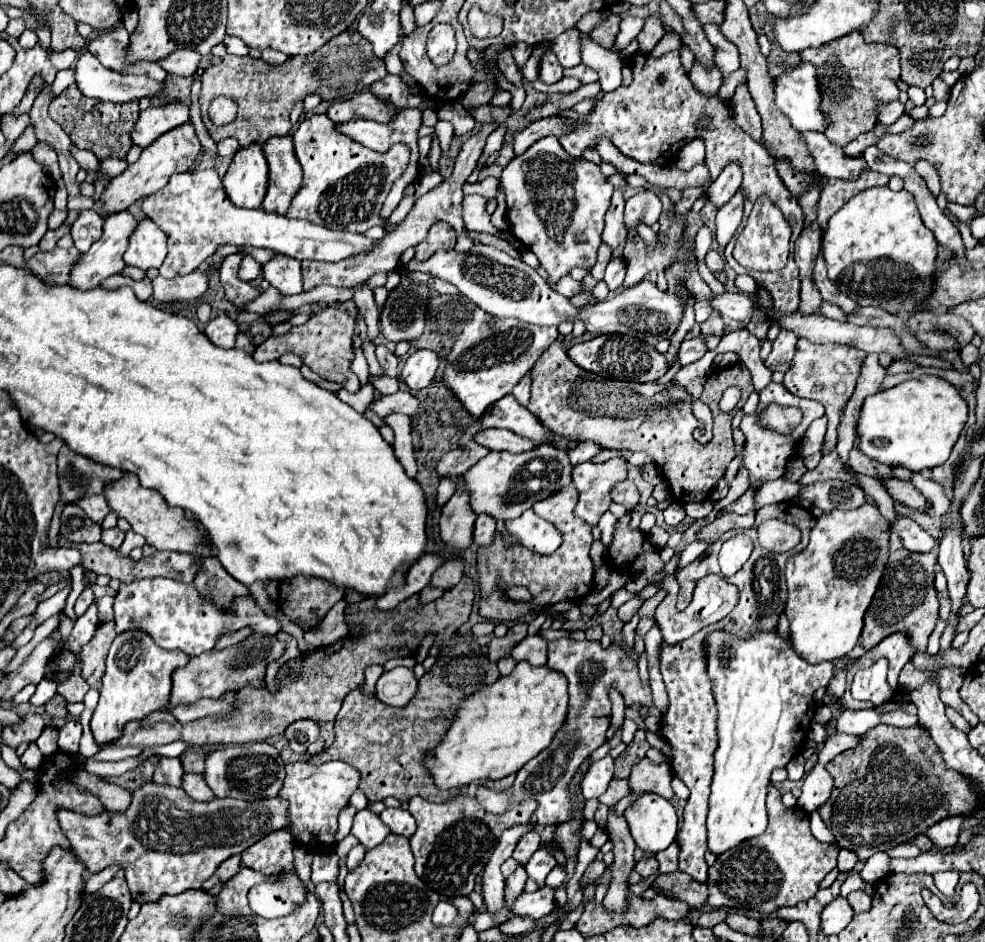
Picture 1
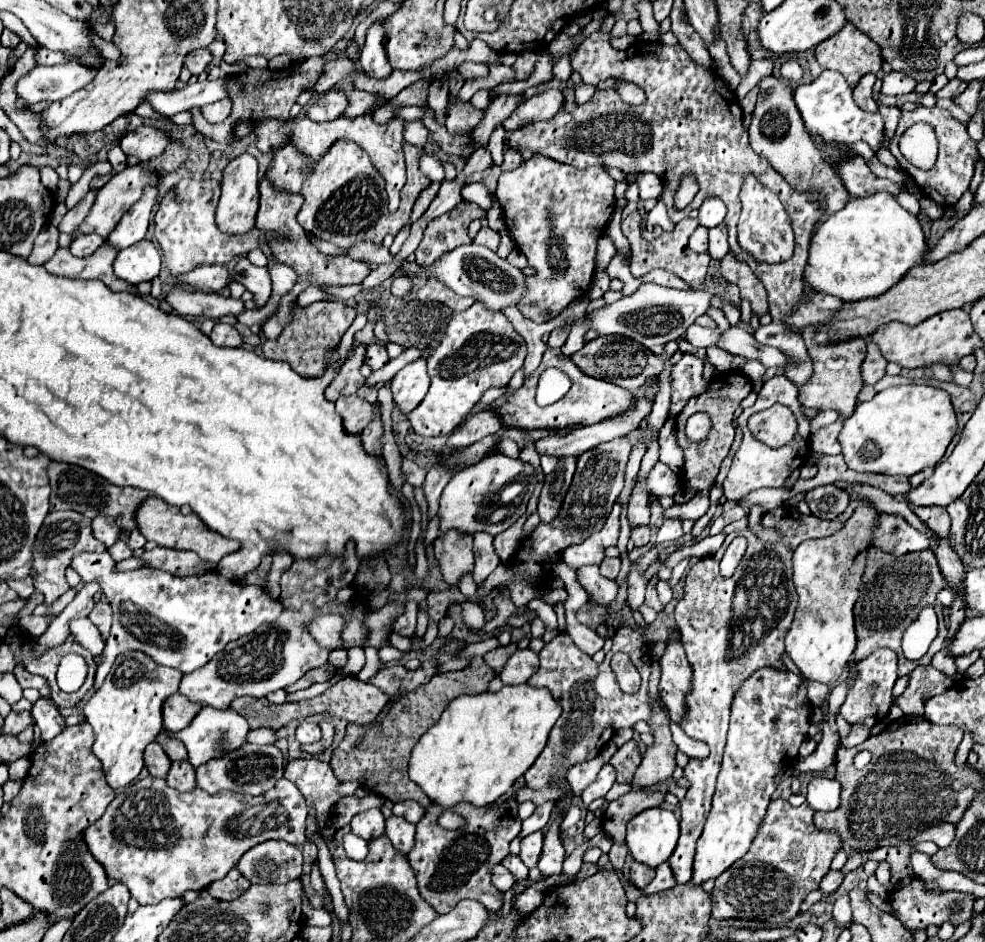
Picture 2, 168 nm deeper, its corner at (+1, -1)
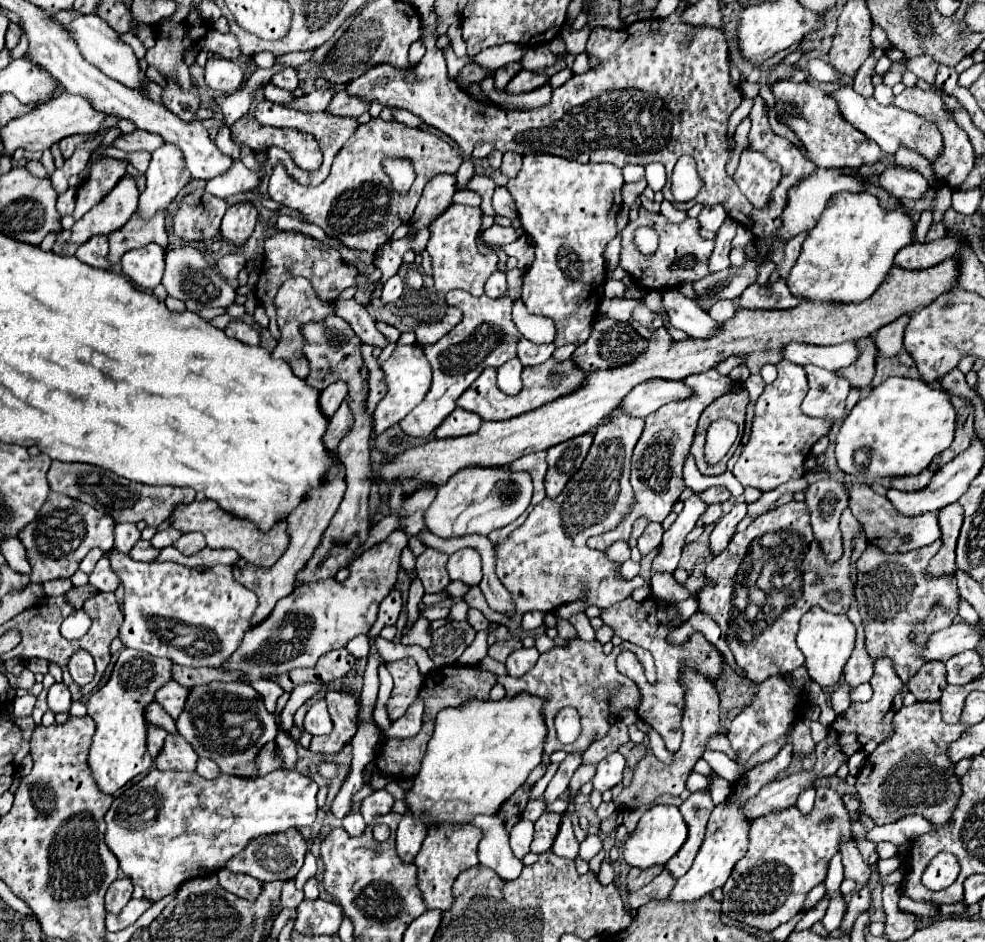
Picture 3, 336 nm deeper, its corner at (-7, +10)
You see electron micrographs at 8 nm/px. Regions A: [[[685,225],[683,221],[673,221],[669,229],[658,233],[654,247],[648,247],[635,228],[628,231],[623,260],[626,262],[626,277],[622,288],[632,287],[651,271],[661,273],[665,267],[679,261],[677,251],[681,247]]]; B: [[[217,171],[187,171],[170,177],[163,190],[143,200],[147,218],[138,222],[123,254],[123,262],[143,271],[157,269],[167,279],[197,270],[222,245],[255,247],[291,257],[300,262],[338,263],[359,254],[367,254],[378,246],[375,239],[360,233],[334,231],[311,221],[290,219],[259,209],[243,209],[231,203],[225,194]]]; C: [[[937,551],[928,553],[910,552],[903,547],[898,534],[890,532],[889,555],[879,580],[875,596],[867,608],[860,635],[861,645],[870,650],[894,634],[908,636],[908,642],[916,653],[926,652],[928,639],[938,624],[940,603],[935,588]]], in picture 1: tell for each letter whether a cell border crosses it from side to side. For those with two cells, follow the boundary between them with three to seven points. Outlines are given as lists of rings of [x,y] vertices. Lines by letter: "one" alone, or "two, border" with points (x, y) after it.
A: one
B: two, border (147, 218), (166, 237), (167, 251), (160, 267), (157, 269)
C: one

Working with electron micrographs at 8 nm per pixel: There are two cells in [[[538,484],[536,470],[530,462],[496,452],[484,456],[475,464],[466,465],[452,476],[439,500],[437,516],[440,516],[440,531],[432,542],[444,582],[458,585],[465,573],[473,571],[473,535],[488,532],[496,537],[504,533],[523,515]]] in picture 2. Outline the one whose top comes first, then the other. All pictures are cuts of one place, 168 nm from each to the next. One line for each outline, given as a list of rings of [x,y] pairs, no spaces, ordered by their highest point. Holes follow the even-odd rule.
[[[493,452],[479,462],[466,465],[462,471],[456,472],[450,482],[446,484],[439,500],[440,531],[439,535],[445,535],[447,531],[458,531],[465,535],[477,535],[477,532],[488,532],[492,537],[504,533],[523,515],[524,508],[532,496],[532,492],[538,486],[536,470],[530,462],[520,458],[509,458]]]
[[[447,531],[432,542],[435,560],[439,564],[444,582],[458,585],[459,579],[474,569],[473,535]]]

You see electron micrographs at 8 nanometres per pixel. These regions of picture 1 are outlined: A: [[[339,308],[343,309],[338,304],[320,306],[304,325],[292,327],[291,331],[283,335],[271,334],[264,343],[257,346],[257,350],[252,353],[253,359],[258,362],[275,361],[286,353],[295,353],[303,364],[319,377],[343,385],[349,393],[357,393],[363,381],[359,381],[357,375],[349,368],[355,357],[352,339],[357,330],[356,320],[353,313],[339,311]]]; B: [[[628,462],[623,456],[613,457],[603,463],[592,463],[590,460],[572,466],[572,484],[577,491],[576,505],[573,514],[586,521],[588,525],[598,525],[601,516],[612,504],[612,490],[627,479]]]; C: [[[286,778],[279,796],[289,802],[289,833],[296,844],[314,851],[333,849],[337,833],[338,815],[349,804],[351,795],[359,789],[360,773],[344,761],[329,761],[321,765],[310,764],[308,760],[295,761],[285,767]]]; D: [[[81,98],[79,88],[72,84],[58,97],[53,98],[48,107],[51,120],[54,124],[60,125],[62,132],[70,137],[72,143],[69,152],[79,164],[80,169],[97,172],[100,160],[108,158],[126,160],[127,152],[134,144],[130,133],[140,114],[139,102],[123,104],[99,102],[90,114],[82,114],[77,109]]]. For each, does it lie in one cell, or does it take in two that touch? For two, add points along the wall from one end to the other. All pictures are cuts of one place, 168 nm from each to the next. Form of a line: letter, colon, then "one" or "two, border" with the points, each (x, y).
A: one
B: one
C: one
D: two, border (72, 142), (80, 148), (90, 150), (100, 159)

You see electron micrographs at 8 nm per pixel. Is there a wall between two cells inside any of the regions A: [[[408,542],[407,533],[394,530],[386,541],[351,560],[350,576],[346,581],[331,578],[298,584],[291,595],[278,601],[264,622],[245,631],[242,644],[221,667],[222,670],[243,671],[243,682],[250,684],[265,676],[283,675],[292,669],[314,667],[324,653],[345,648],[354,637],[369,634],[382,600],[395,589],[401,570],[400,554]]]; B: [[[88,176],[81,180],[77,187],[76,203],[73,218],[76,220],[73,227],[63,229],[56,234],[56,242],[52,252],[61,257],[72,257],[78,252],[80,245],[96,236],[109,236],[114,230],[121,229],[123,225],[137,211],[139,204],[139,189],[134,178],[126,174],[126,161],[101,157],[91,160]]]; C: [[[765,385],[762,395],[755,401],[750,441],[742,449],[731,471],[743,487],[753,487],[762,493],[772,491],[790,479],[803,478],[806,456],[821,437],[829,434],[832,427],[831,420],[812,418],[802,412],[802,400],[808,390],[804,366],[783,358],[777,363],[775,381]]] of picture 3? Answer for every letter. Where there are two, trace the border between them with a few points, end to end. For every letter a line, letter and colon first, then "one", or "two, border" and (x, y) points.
A: one
B: two, border (126, 174), (108, 194), (76, 220)
C: one

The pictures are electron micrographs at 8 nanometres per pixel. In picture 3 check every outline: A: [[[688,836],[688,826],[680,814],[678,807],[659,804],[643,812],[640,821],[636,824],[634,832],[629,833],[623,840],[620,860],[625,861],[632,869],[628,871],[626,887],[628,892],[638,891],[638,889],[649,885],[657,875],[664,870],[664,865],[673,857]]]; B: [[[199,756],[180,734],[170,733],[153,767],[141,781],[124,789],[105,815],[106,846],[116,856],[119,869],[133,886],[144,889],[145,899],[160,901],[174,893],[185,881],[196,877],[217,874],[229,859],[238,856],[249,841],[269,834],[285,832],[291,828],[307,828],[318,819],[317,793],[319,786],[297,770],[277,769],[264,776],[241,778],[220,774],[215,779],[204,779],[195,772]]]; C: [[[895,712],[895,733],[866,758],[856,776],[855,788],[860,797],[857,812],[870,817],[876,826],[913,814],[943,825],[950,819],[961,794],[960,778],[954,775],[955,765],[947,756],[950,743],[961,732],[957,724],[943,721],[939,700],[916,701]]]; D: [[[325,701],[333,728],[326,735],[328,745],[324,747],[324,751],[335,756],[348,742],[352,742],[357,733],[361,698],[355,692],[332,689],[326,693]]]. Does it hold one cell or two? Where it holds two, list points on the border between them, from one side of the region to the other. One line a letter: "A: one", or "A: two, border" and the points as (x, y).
A: two, border (662, 866), (656, 864), (644, 869), (632, 868)
B: two, border (153, 767), (160, 770), (194, 772)
C: one
D: one

